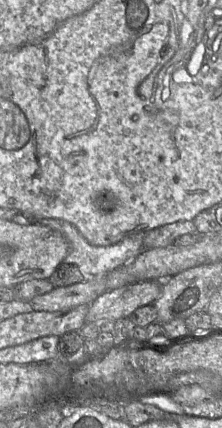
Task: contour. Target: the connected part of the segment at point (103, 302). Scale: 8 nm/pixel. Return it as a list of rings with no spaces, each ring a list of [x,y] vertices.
[[[146,280],[105,292],[89,304],[85,323],[129,317],[137,308],[155,302],[163,281]]]

